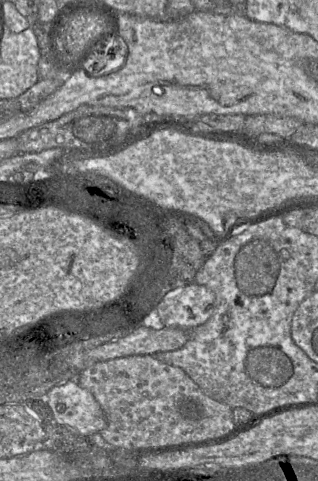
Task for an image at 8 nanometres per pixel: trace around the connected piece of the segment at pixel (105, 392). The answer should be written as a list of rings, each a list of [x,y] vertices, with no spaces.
[[[133,355],[97,362],[81,371],[77,382],[88,389],[102,407],[107,426],[100,435],[103,442],[115,447],[152,452],[165,446],[219,443],[236,430],[230,406],[209,397],[181,368],[161,362],[153,355]]]

